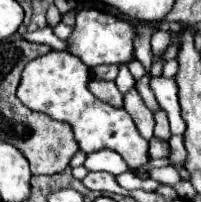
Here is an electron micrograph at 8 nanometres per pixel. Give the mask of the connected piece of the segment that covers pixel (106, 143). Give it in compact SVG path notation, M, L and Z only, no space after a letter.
M48 52L46 56L34 58L28 62L22 70L22 80L18 86L18 98L22 100L24 106L30 110L48 114L54 120L68 122L74 130L74 140L78 142L78 148L82 152L96 152L100 148L108 148L118 152L124 162L134 168L134 170L146 170L152 180L164 182L164 184L178 184L182 182L180 172L170 166L170 168L146 168L148 166L148 154L146 154L146 144L136 132L136 124L132 124L132 118L124 110L116 110L114 106L98 100L90 90L90 68L78 58L72 56L70 52Z

